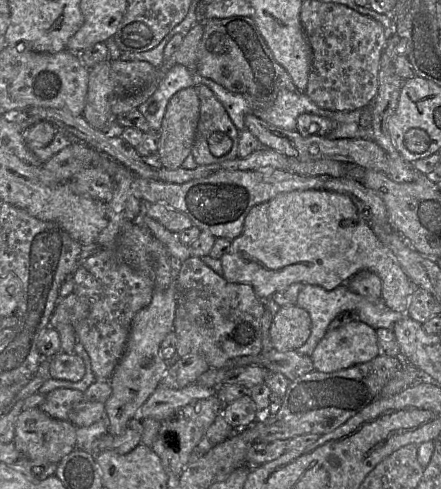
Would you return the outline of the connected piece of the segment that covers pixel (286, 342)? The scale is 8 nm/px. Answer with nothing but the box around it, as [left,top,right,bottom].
[270,304,310,352]

